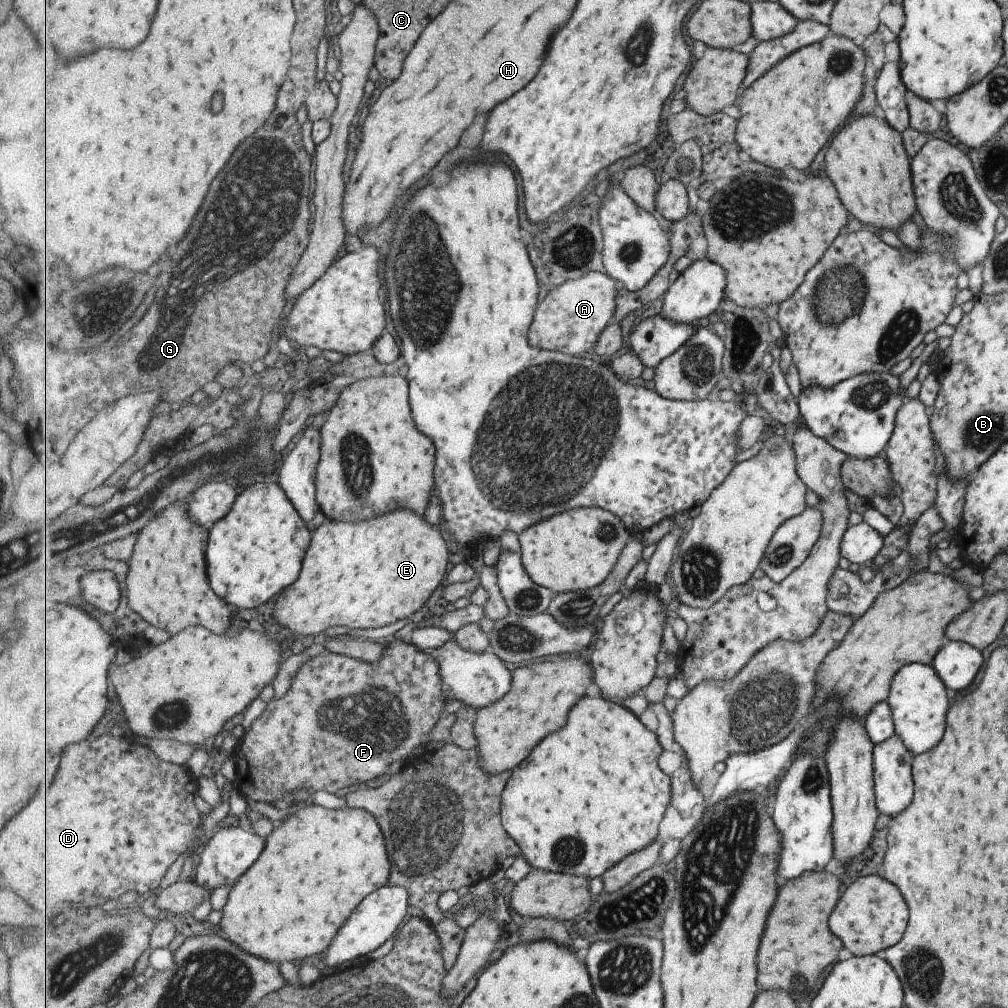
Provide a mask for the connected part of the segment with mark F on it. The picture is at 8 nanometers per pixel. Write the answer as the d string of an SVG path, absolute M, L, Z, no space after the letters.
M397 639L389 648L383 652L383 658L377 664L367 664L347 655L340 655L331 652L327 654L319 654L310 661L301 666L296 677L292 680L288 694L282 696L281 699L272 699L266 707L266 710L260 717L257 717L251 725L248 735L244 735L241 742L241 752L239 752L238 774L239 790L242 796L247 798L247 802L277 802L279 798L286 800L294 808L293 801L290 799L291 792L295 788L307 788L310 798L315 796L315 792L339 792L339 796L343 796L343 792L355 792L355 788L360 785L372 786L382 779L389 776L389 768L393 762L404 762L411 758L411 754L415 752L415 748L424 747L431 740L431 732L435 730L437 722L441 720L443 708L445 708L445 696L443 696L443 677L439 670L439 662L427 654L421 652L419 648L411 642L403 642Z

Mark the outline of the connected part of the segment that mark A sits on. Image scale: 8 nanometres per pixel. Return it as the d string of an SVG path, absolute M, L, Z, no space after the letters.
M591 271L579 279L565 281L539 302L535 328L531 328L531 344L569 356L593 352L602 332L615 316L618 296L617 282L606 272Z

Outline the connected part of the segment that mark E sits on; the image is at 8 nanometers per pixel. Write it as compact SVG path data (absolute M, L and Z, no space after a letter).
M397 510L397 512L389 512L385 516L379 518L371 518L371 520L359 520L359 522L341 522L326 519L314 532L310 548L307 551L306 558L302 564L302 575L295 582L295 588L287 588L287 592L283 592L281 600L277 602L277 624L281 624L281 628L291 630L293 634L298 636L309 636L321 634L321 632L330 632L334 626L344 626L350 629L375 629L387 624L393 624L401 619L408 620L411 614L421 610L427 600L433 596L433 592L439 588L441 582L445 582L445 572L449 566L449 548L447 542L443 538L443 532L439 526L433 526L425 516L415 514L413 510Z

